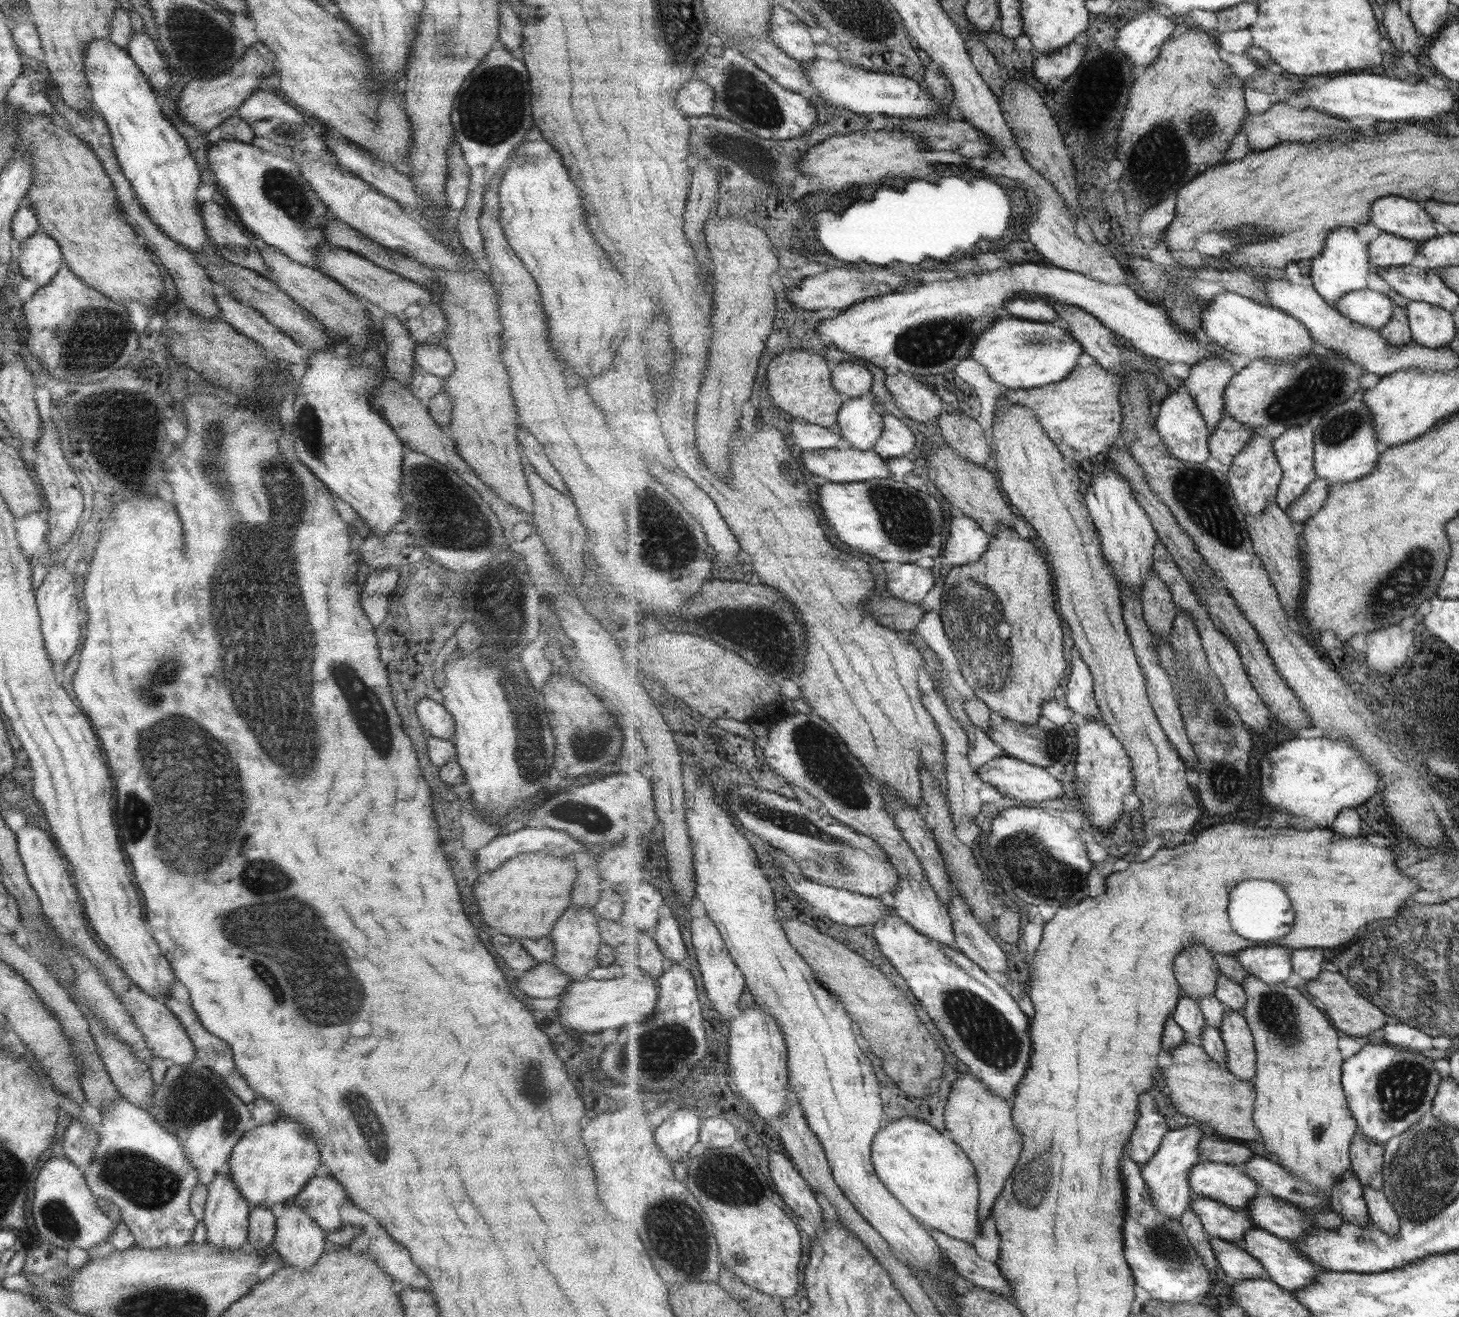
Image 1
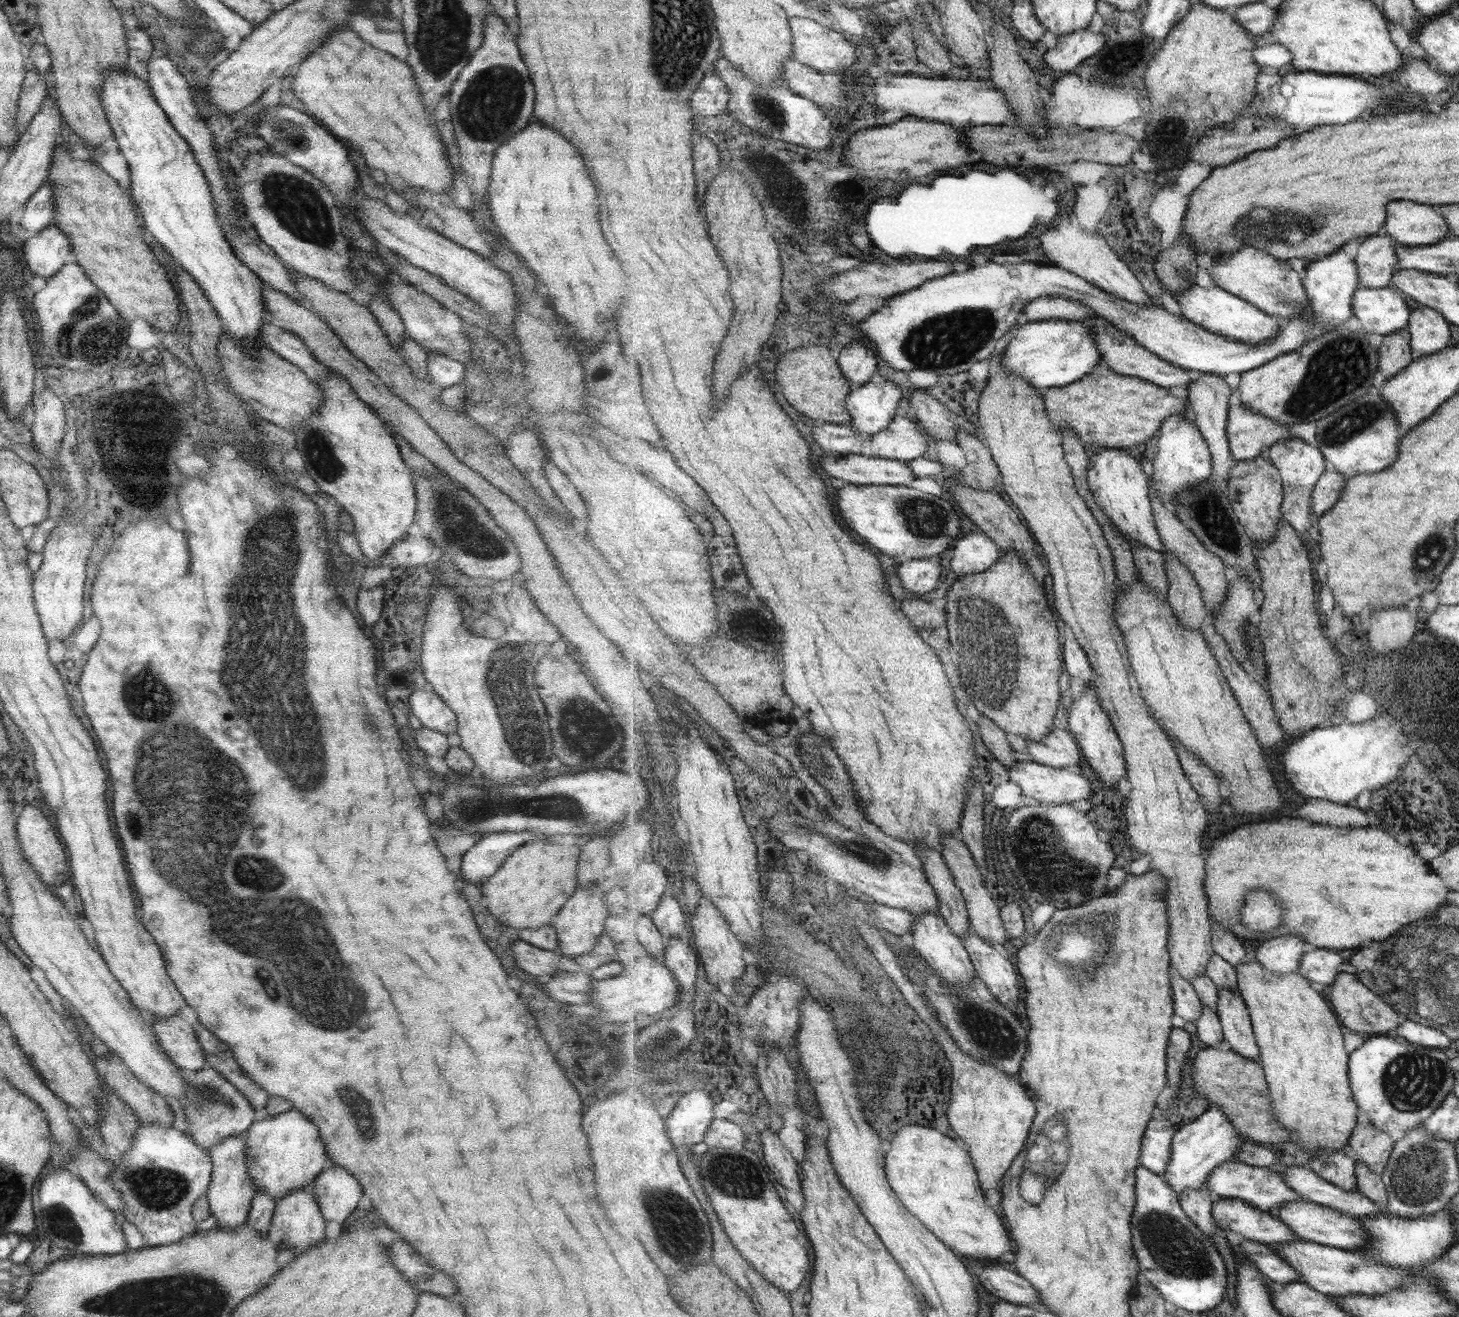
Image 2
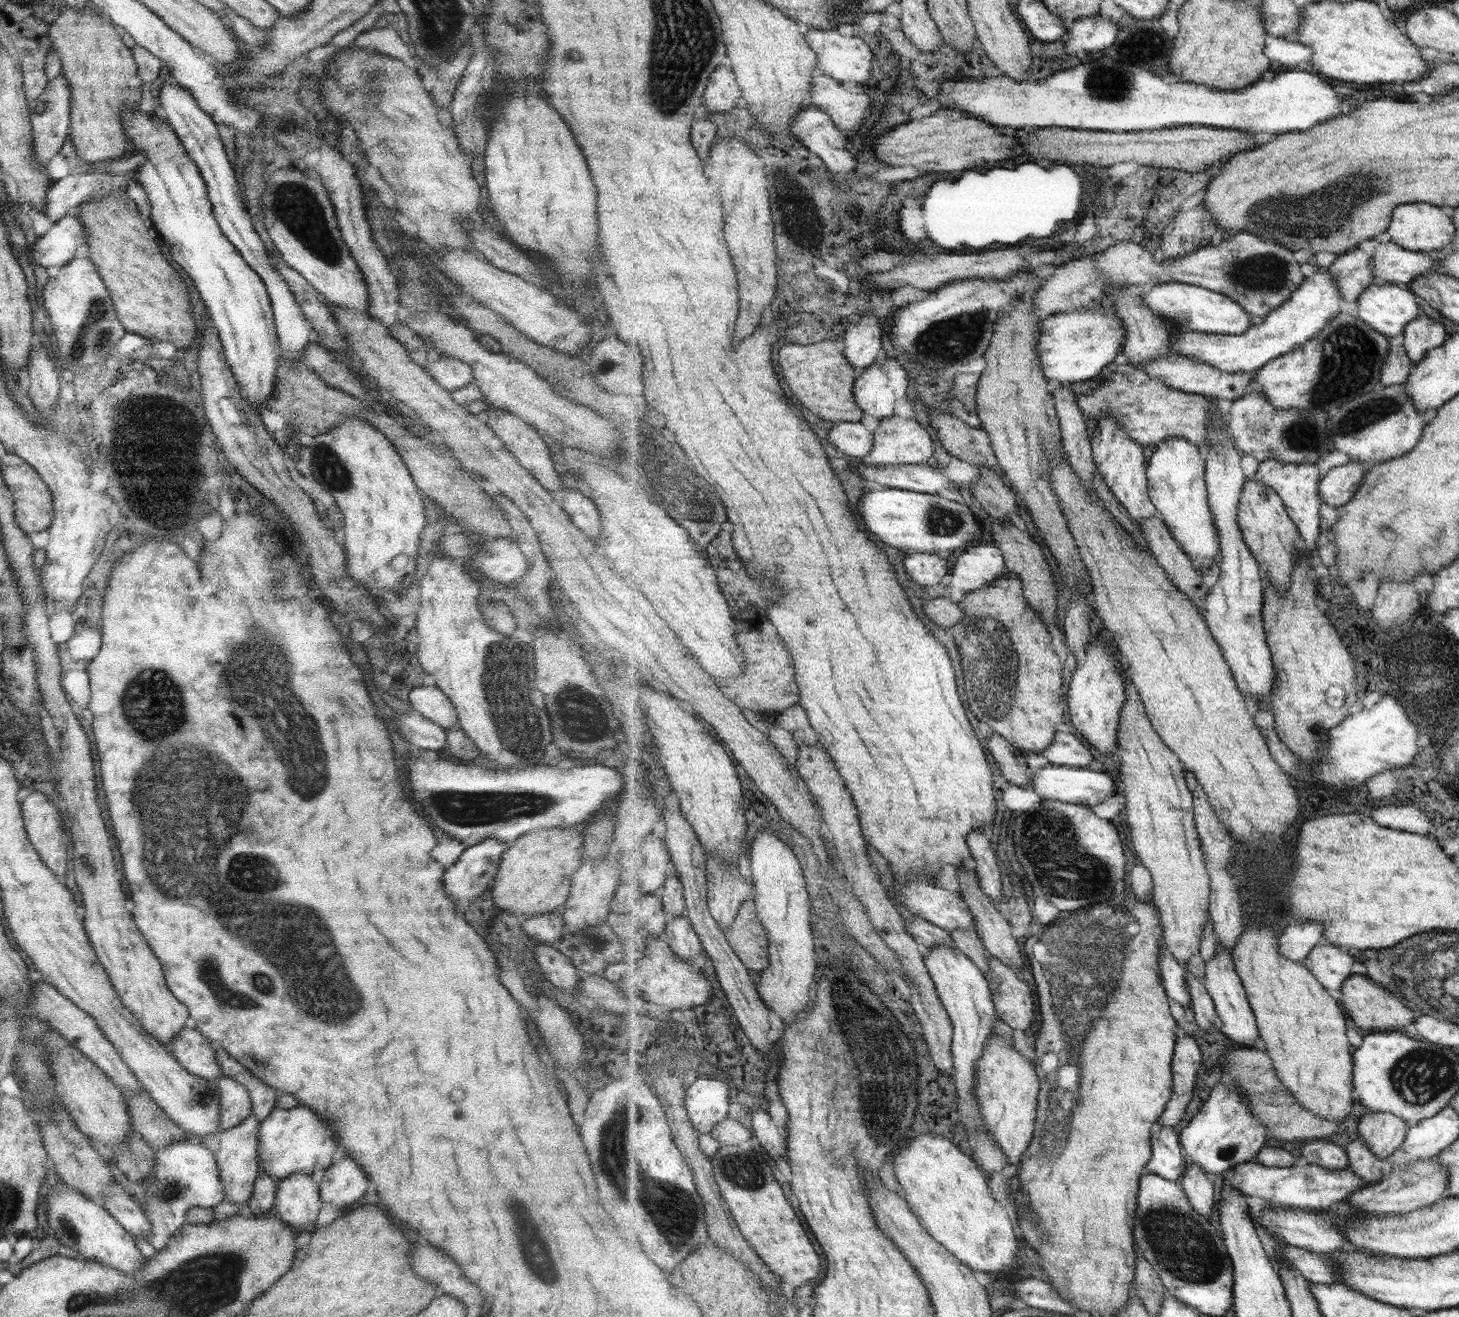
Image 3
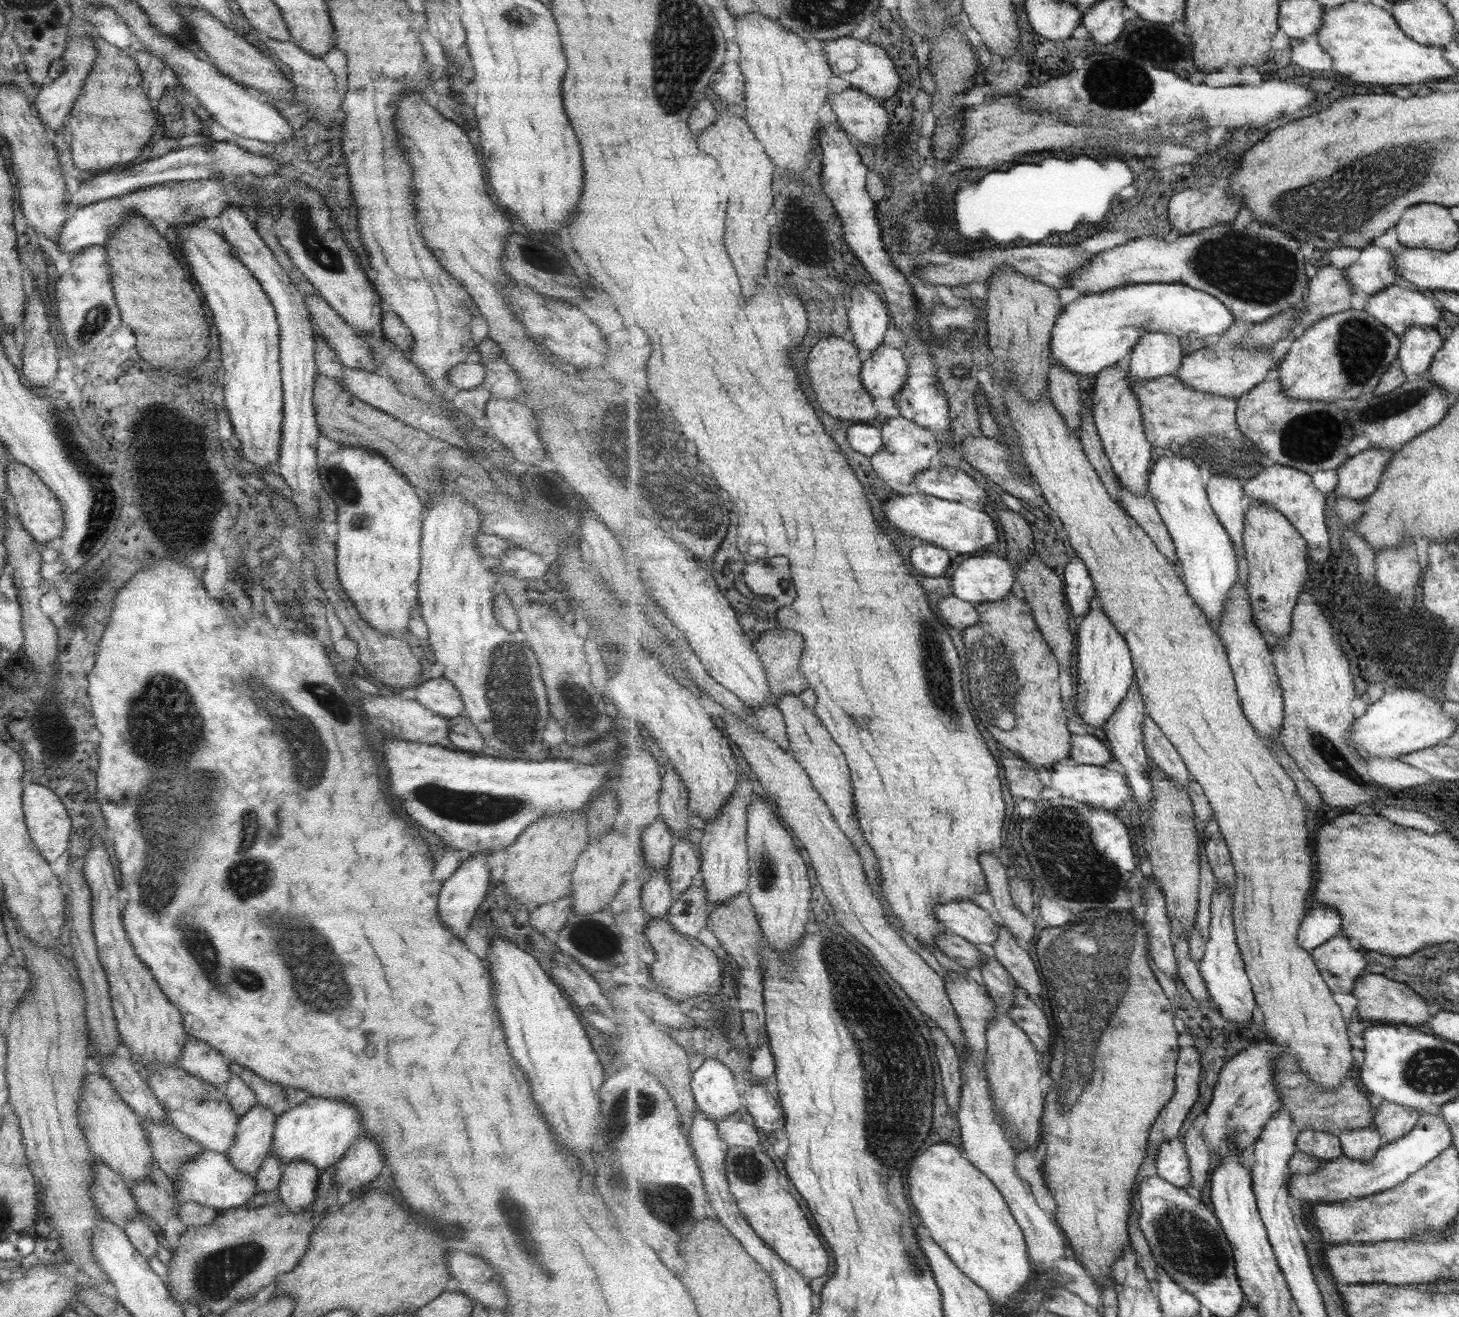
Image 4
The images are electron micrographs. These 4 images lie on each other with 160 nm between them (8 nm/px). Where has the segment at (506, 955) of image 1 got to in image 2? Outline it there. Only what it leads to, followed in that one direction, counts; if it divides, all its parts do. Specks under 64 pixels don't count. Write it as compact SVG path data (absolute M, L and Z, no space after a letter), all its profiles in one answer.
M522 940L511 941L511 957L521 971L538 979L545 979L557 972L556 958L560 954L551 950L541 950Z

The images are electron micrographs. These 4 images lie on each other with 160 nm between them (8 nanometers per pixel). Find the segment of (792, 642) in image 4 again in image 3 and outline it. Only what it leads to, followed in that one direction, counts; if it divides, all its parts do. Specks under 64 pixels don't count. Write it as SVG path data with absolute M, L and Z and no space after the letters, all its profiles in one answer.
M760 630L753 631L738 631L736 639L743 649L745 655L744 671L735 678L720 678L716 679L720 689L741 708L748 708L754 713L767 714L772 718L776 718L787 708L795 706L800 702L800 690L796 681L796 674L793 668L793 661L785 641L781 635L776 637L764 636Z

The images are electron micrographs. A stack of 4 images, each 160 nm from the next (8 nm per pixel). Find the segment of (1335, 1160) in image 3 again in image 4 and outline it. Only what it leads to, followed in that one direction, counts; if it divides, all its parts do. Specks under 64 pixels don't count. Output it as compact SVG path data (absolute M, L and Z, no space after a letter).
M1310 1128L1297 1136L1296 1143L1299 1151L1312 1154L1321 1160L1334 1161L1344 1156L1344 1148L1340 1138L1330 1132L1319 1132Z

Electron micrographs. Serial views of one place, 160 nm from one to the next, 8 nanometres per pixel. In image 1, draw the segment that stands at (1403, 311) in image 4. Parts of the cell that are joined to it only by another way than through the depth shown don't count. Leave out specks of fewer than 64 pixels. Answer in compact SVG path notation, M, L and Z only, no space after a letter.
M1373 289L1359 290L1345 294L1334 304L1347 318L1359 324L1380 330L1393 316L1395 303L1387 294L1373 292Z

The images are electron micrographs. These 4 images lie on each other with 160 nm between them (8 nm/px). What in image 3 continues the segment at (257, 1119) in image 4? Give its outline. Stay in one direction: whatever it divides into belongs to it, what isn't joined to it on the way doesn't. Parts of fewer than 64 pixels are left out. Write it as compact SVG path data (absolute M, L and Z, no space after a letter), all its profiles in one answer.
M249 1115L243 1122L227 1130L215 1131L204 1137L192 1135L184 1131L184 1140L195 1142L204 1146L213 1155L218 1177L223 1191L223 1201L232 1202L233 1204L242 1204L248 1202L252 1186L260 1173L257 1166L257 1131L258 1121L253 1115Z

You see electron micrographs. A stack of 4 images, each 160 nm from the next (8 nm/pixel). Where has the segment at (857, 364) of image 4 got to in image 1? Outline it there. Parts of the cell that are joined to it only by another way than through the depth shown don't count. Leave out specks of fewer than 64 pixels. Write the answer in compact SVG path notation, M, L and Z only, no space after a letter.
M785 352L769 364L767 392L774 404L794 419L818 424L825 428L837 428L838 414L850 396L841 394L832 383L829 362L819 354L809 352Z

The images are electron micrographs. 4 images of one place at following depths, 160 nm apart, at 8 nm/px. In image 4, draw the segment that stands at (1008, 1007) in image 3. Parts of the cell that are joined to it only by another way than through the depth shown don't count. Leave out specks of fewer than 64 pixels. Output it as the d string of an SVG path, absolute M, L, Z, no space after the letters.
M1017 988L1015 995L1017 995L1017 999L1007 1010L1009 1017L1029 1035L1033 1044L1041 1052L1049 1050L1052 1048L1054 1038L1051 1036L1051 1026L1049 1026L1049 1018L1045 1014L1045 1010L1029 998L1029 994L1023 988Z

